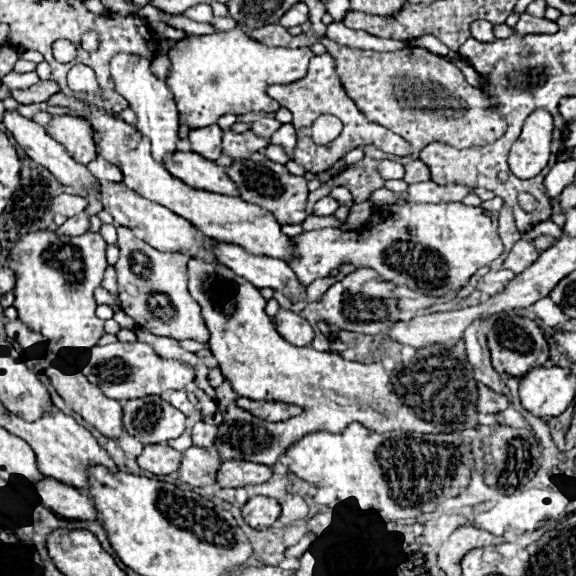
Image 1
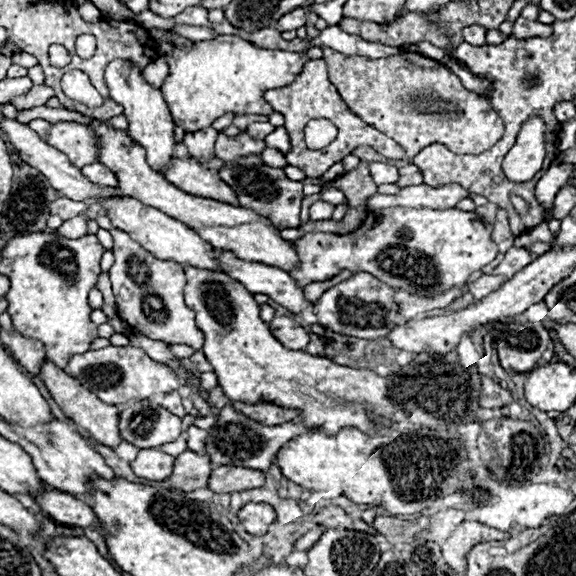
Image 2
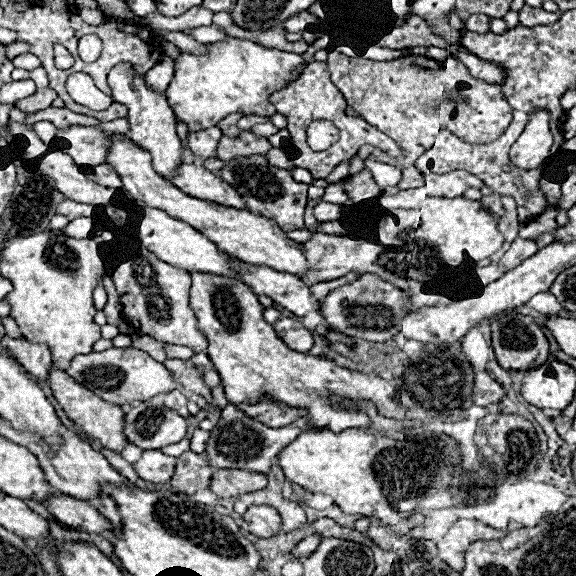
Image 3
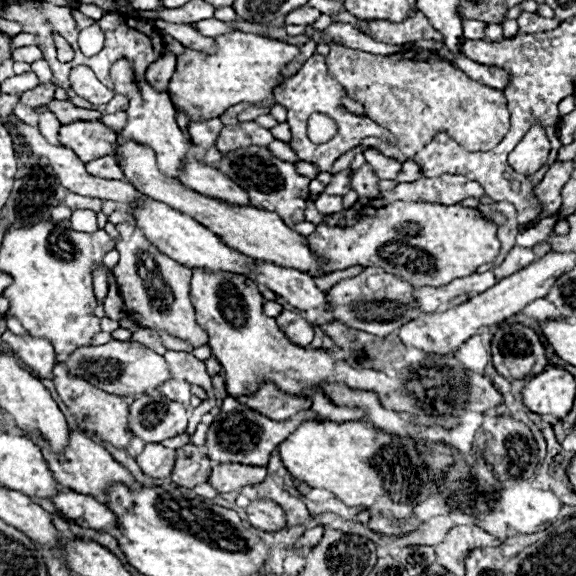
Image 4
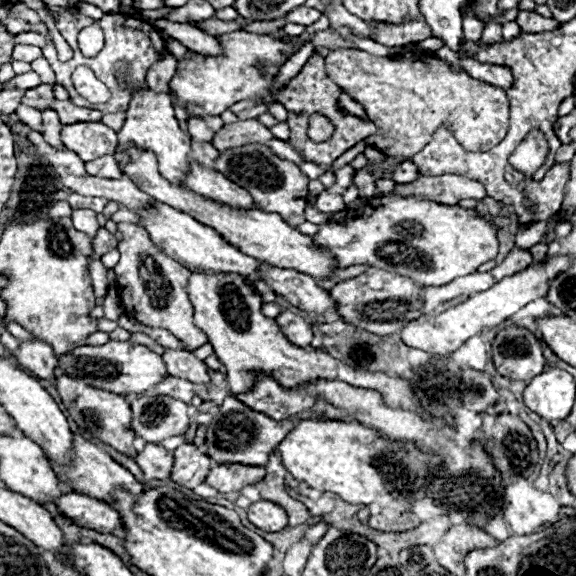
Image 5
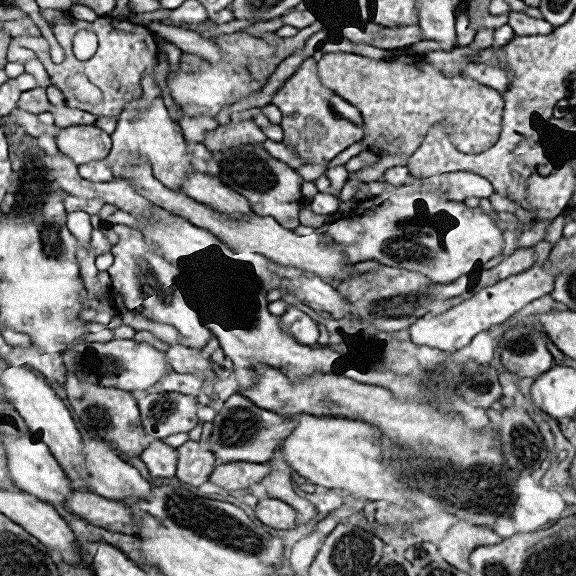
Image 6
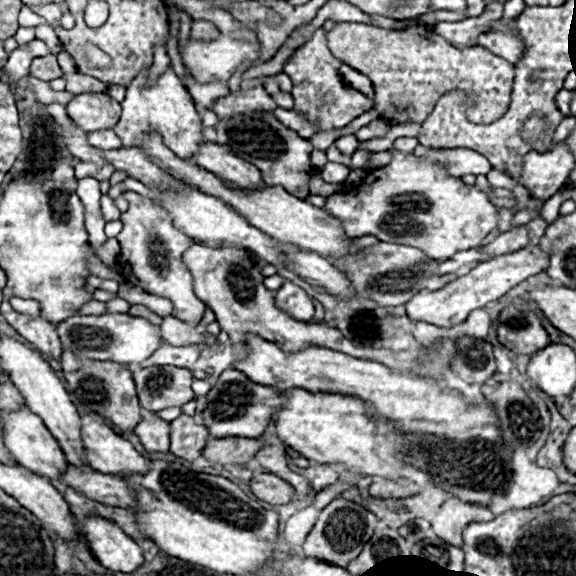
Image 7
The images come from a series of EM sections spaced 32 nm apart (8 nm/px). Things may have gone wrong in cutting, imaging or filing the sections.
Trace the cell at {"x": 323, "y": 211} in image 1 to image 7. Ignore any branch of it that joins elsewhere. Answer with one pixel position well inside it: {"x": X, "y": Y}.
{"x": 333, "y": 172}

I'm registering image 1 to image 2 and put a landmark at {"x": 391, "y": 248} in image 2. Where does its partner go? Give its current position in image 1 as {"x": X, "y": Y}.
{"x": 396, "y": 243}

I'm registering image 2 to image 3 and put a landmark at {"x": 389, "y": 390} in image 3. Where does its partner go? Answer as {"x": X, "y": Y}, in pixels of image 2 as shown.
{"x": 385, "y": 388}

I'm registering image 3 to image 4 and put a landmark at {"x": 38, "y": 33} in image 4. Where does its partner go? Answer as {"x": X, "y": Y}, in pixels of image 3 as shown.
{"x": 37, "y": 40}

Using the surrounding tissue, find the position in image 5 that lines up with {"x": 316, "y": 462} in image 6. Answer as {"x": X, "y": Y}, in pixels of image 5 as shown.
{"x": 310, "y": 465}

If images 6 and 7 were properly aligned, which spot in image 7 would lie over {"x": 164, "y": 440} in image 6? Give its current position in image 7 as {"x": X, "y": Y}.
{"x": 159, "y": 414}

